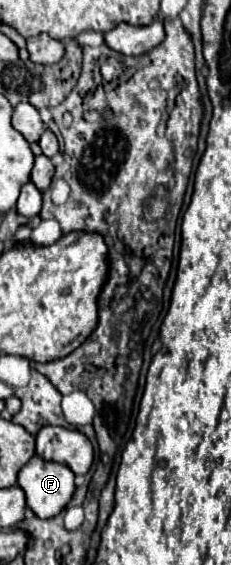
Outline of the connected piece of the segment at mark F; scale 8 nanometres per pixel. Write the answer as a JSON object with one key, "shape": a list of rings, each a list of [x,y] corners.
{"shape":[[[33,456],[17,476],[19,488],[25,492],[27,506],[39,518],[57,516],[75,492],[75,474],[59,462],[47,462]]]}

